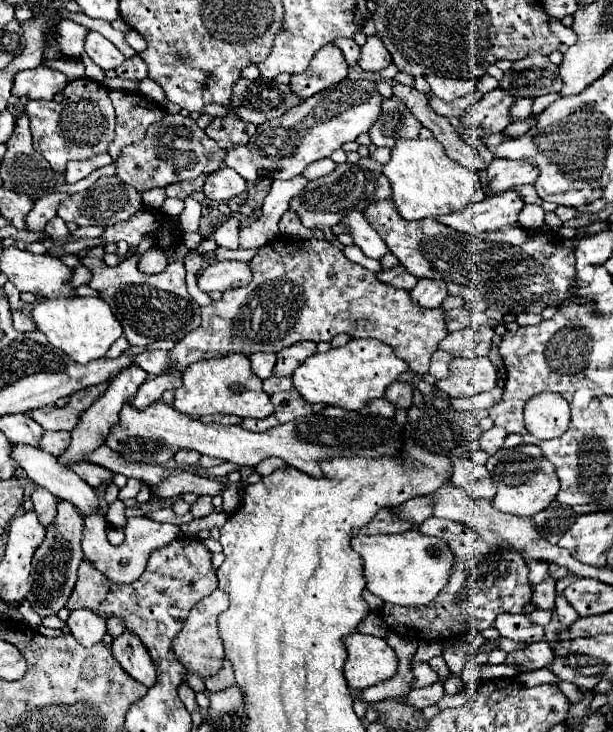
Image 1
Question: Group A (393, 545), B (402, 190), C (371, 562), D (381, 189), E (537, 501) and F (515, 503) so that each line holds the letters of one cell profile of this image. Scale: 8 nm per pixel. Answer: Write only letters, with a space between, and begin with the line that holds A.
A C
B
D
E F

